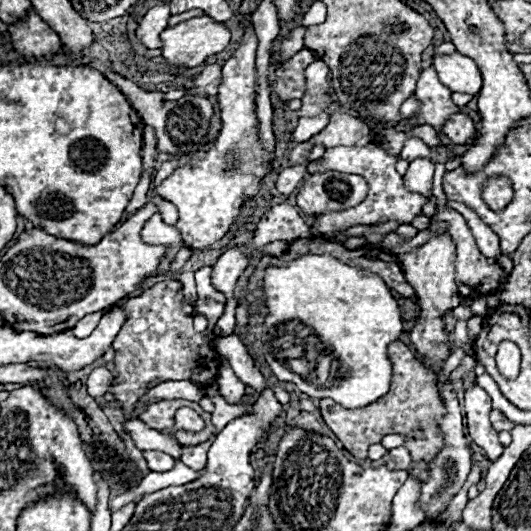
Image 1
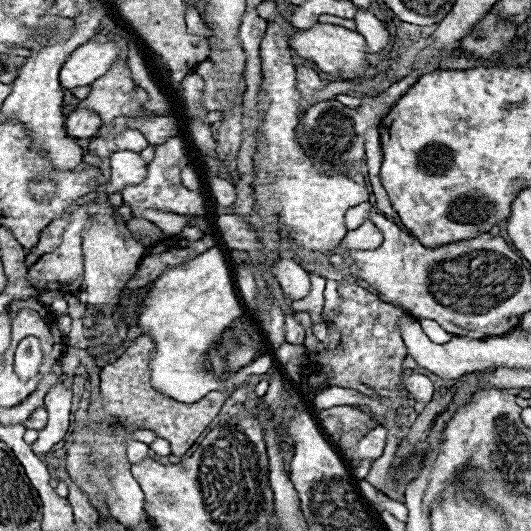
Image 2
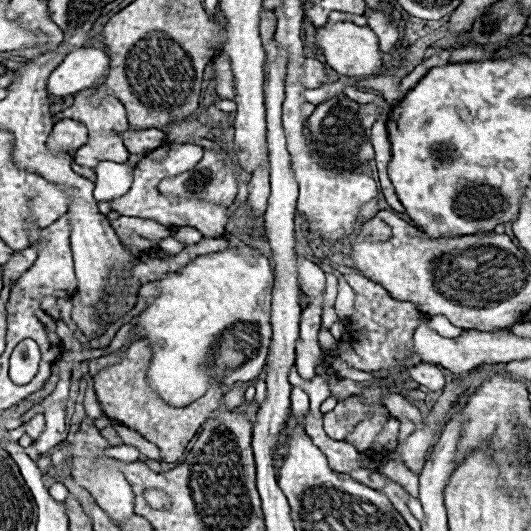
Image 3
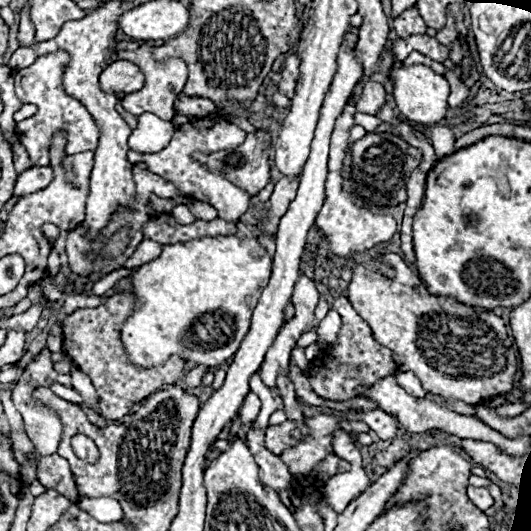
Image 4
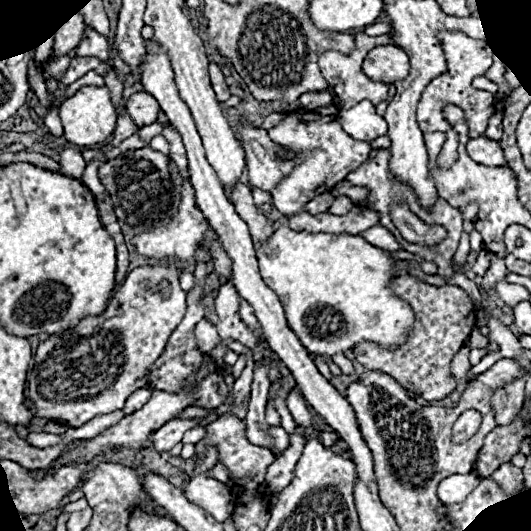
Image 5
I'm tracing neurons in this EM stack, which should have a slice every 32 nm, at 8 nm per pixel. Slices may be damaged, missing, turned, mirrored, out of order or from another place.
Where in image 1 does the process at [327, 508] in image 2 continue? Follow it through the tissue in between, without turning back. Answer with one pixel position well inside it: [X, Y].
[182, 528]

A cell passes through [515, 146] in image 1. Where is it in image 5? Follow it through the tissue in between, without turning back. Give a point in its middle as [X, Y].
[466, 59]

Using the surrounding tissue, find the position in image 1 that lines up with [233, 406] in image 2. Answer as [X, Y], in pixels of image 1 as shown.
[308, 413]

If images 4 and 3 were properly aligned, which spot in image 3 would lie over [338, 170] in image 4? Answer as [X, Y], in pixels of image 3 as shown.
[301, 151]

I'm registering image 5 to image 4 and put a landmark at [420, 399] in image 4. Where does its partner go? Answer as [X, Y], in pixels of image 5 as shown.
[128, 417]

